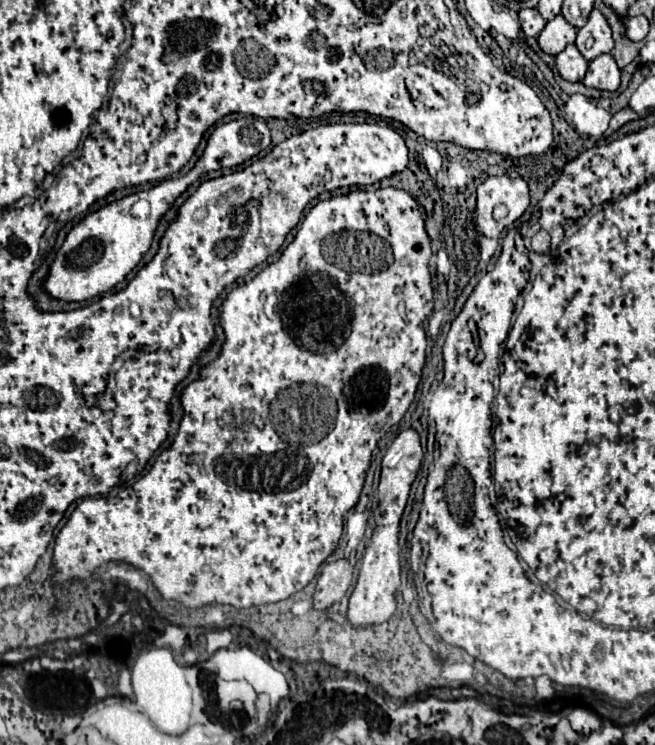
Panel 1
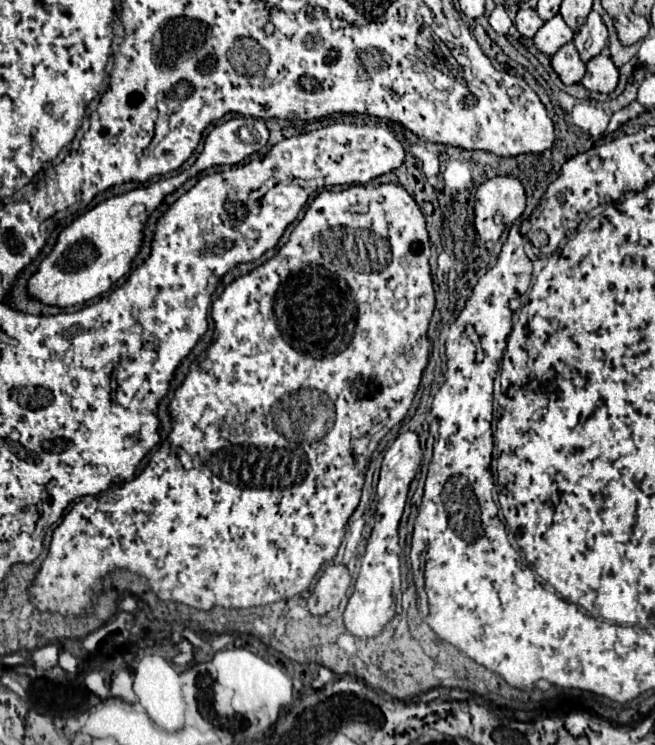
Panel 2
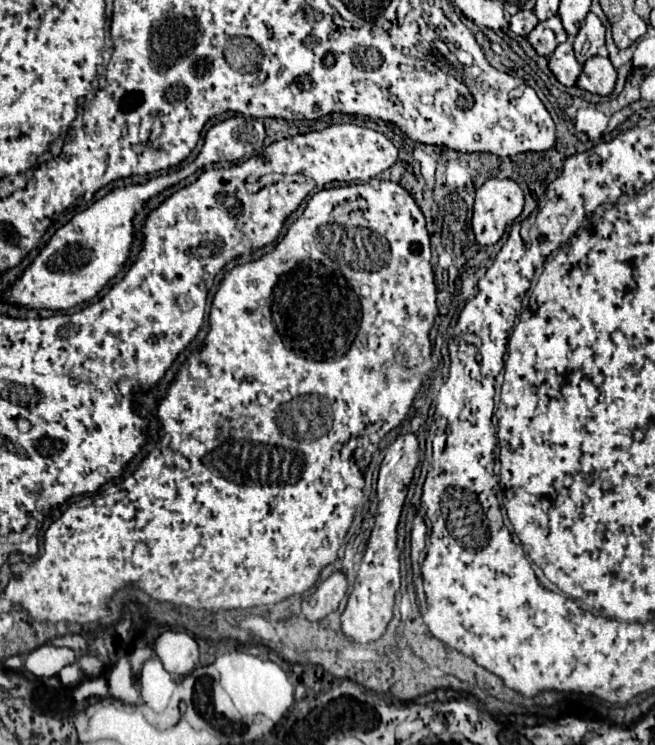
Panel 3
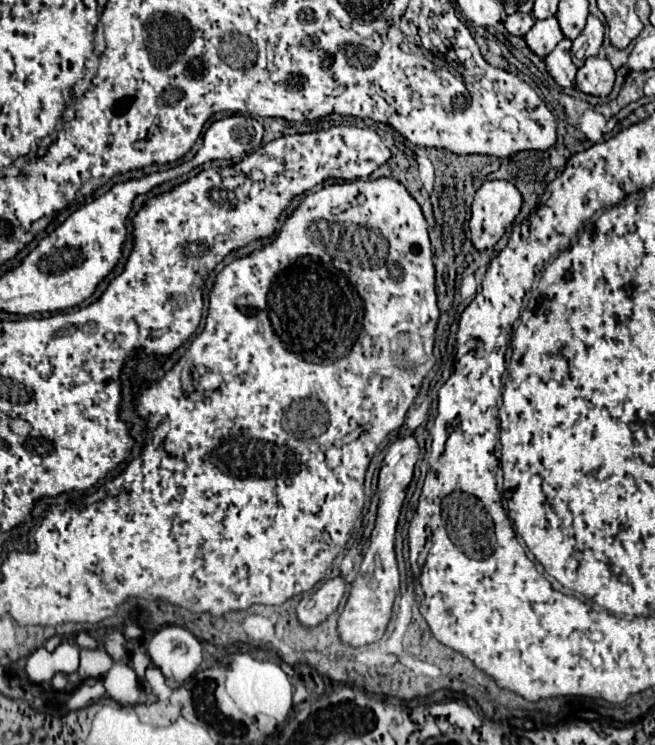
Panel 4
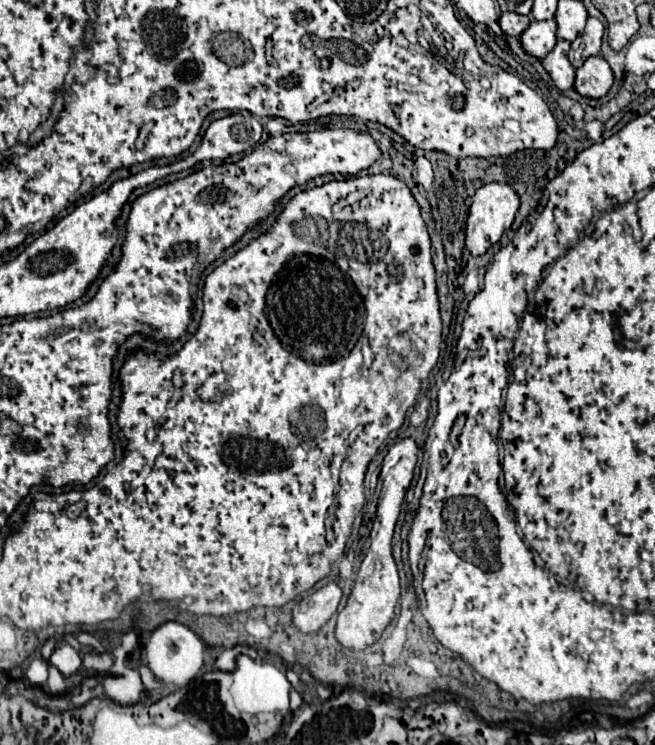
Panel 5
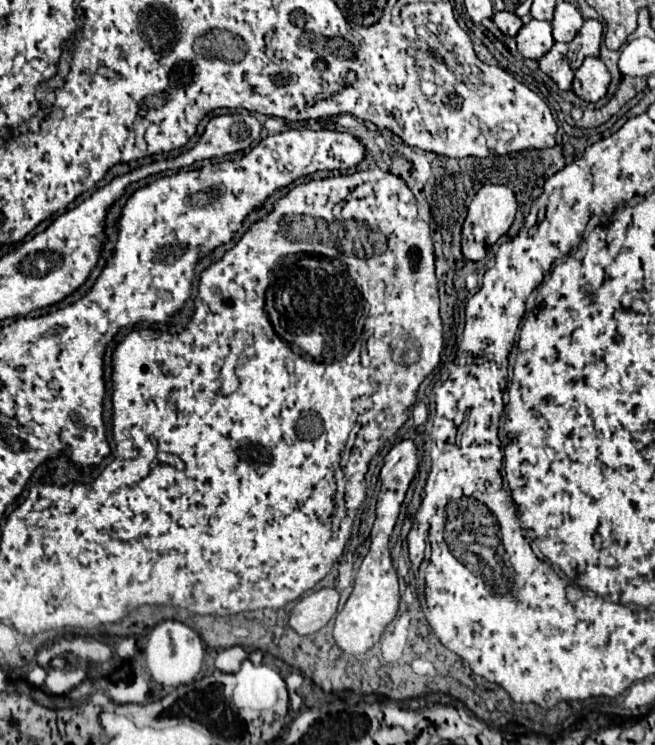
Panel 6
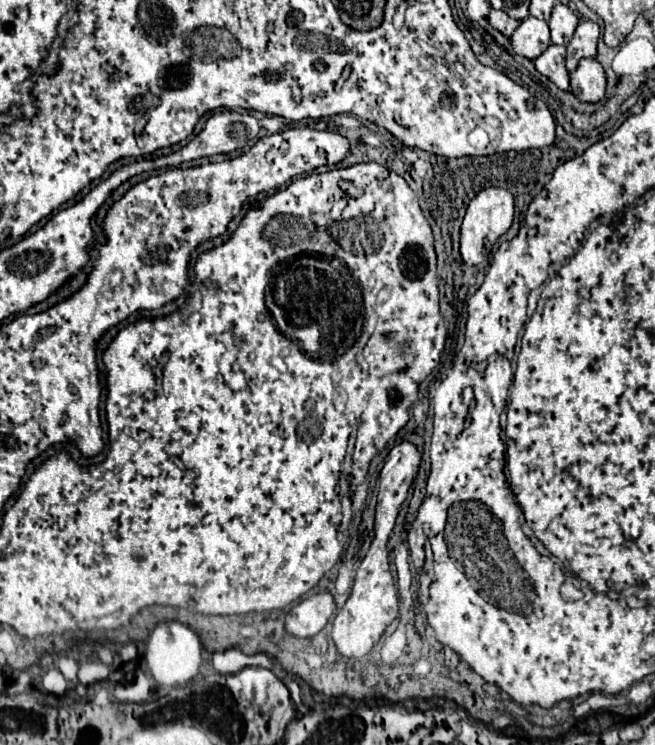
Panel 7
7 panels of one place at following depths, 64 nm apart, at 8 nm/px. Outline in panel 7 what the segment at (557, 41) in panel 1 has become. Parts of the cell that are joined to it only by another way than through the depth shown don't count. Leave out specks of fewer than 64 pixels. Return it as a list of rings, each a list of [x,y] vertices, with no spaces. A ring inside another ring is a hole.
[[[528,16],[528,20],[522,20],[518,24],[514,34],[510,36],[510,42],[516,54],[534,60],[550,46],[548,24],[544,20]]]

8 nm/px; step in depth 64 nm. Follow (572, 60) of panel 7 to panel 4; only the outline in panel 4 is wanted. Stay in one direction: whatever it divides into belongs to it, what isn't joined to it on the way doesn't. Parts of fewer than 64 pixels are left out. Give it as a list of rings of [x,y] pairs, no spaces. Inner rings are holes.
[[[588,16],[586,28],[580,32],[580,36],[572,42],[572,58],[576,64],[582,64],[586,58],[596,56],[604,38],[604,24],[596,16]],[[582,50],[582,54],[578,54]]]

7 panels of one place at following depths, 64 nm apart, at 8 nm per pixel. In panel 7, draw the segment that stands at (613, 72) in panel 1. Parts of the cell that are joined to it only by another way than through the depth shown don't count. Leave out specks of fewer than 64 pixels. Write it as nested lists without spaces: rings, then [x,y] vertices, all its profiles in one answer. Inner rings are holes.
[[[594,58],[580,60],[578,68],[570,74],[570,92],[580,102],[600,102],[606,94],[606,74]]]

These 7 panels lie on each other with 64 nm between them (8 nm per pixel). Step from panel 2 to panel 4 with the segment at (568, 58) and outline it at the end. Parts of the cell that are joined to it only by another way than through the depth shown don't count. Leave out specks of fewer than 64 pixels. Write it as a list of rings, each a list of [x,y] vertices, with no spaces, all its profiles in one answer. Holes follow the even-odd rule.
[[[564,38],[544,58],[546,70],[556,80],[556,84],[562,88],[570,88],[574,84],[574,78],[576,78],[576,66],[572,64],[572,58],[570,58],[570,46],[572,46],[572,42],[568,38]]]

